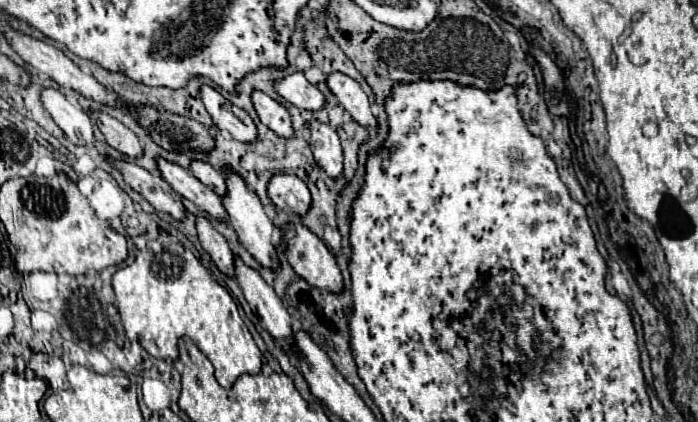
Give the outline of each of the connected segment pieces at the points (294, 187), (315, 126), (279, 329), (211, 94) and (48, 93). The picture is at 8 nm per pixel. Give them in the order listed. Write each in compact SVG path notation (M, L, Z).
M272 174L268 182L268 198L280 210L294 214L304 214L312 202L306 184L292 174Z
M312 120L308 124L308 130L310 130L310 148L318 166L322 166L330 178L340 176L342 174L342 146L340 146L336 130L320 120Z
M234 254L234 274L236 282L244 292L252 312L260 318L262 328L266 328L276 340L280 340L282 348L292 354L292 322L286 306L274 294L274 288L264 282L264 278Z
M208 84L200 86L200 96L202 96L202 102L204 102L208 114L212 116L214 124L220 130L228 132L234 140L240 140L240 142L256 140L256 126L246 110L228 102L220 92L216 92Z
M42 88L40 100L42 100L44 108L48 110L48 114L54 118L54 122L64 130L64 134L68 136L70 142L74 142L78 146L86 146L86 144L94 142L92 120L80 106L70 104L60 90Z

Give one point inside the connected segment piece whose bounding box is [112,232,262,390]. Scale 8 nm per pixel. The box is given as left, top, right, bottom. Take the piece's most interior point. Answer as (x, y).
(167, 293)

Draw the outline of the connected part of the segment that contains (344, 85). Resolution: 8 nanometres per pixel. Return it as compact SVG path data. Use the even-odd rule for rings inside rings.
M330 74L326 84L330 92L338 98L338 102L344 106L344 110L348 110L356 122L360 122L366 128L376 126L376 118L370 112L368 96L364 94L358 82L346 78L346 74Z

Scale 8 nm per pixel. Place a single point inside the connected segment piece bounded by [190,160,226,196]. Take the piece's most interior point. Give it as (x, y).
(202, 170)

